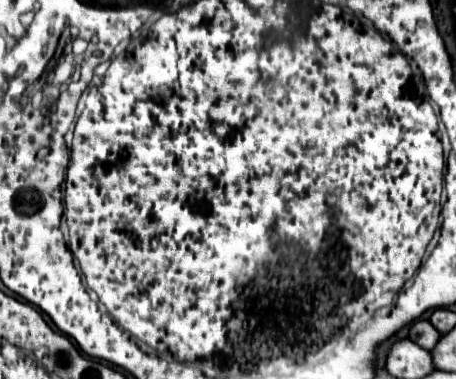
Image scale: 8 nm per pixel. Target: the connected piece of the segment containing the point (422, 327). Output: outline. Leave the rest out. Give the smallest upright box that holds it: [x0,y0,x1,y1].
[408,321,440,349]

